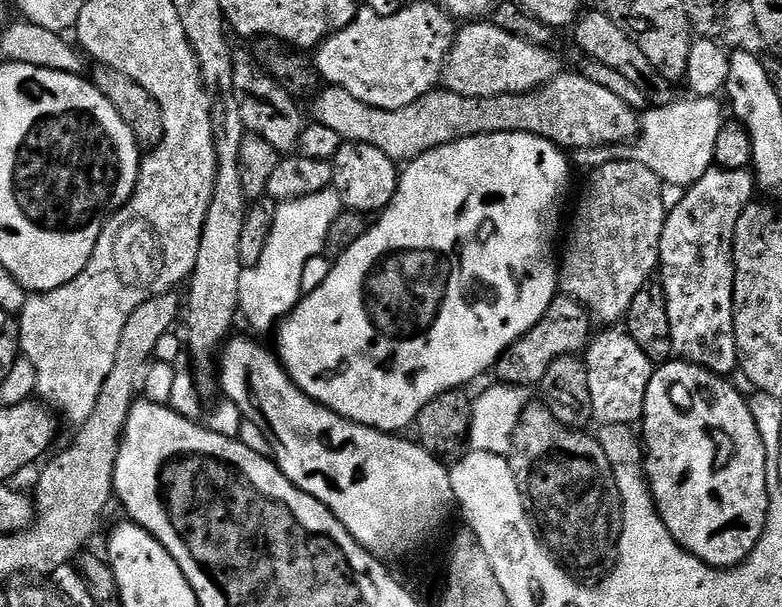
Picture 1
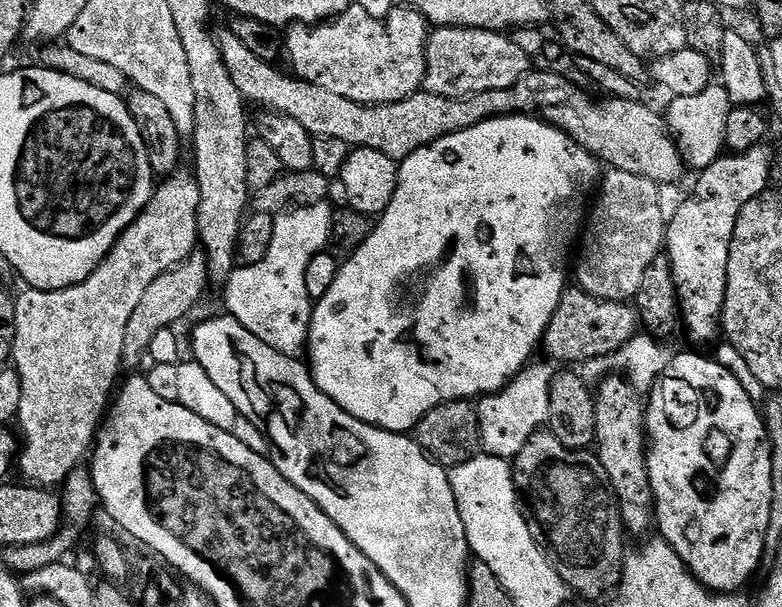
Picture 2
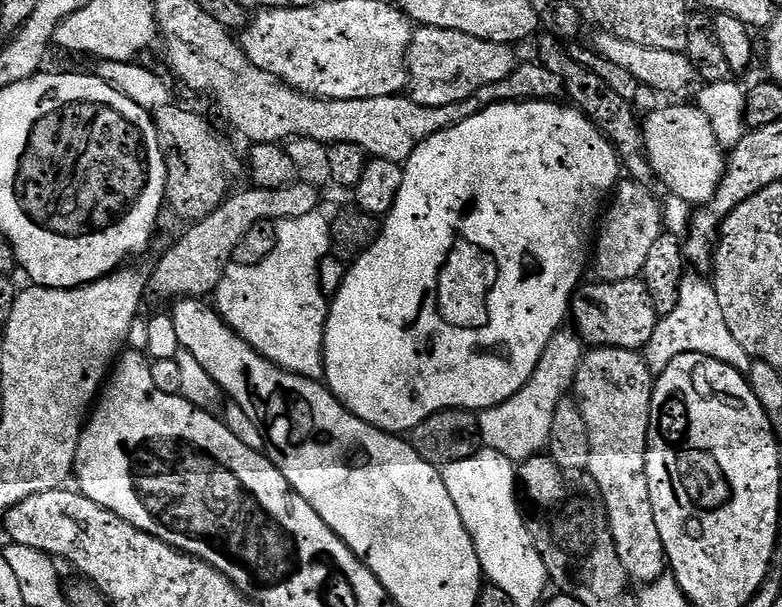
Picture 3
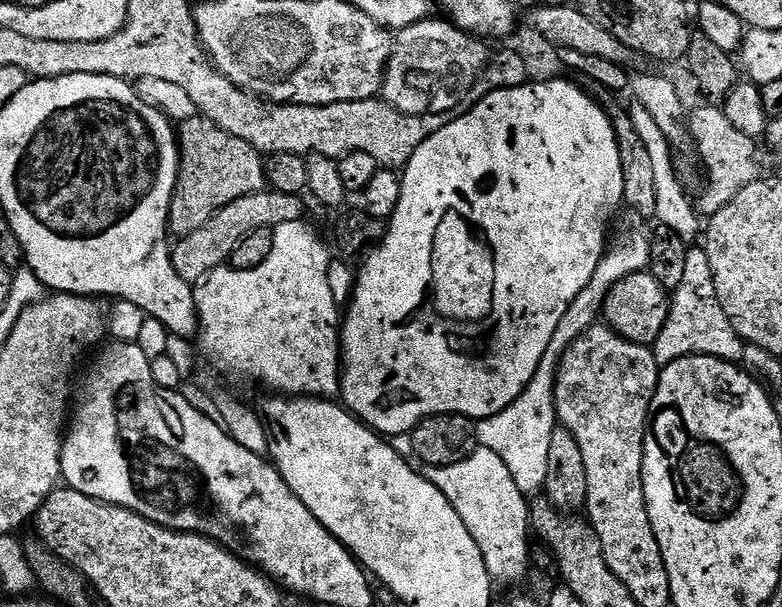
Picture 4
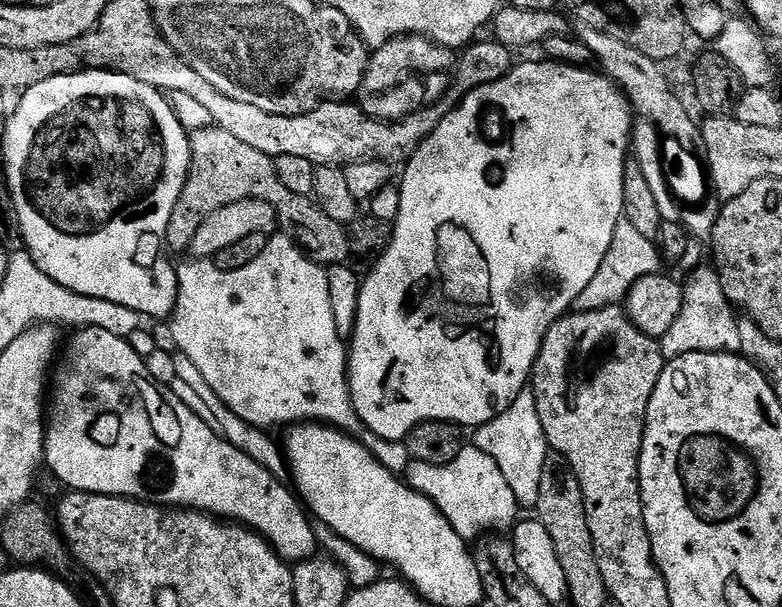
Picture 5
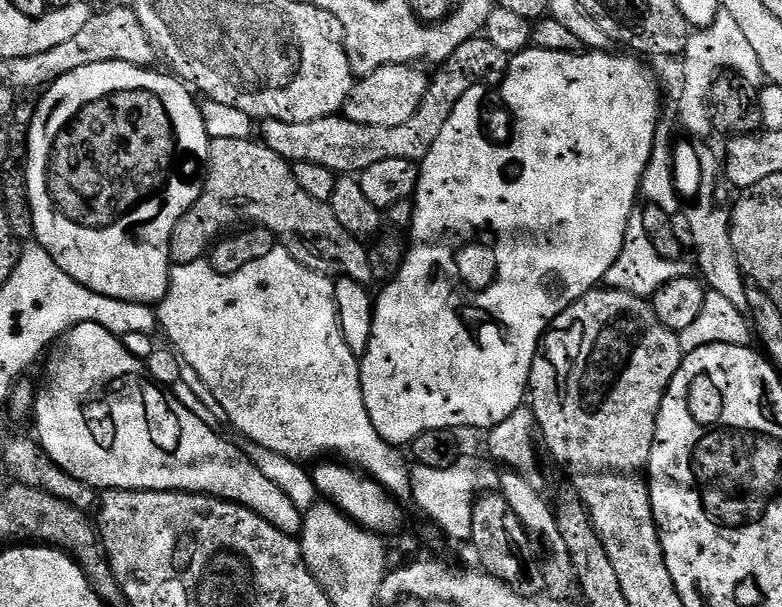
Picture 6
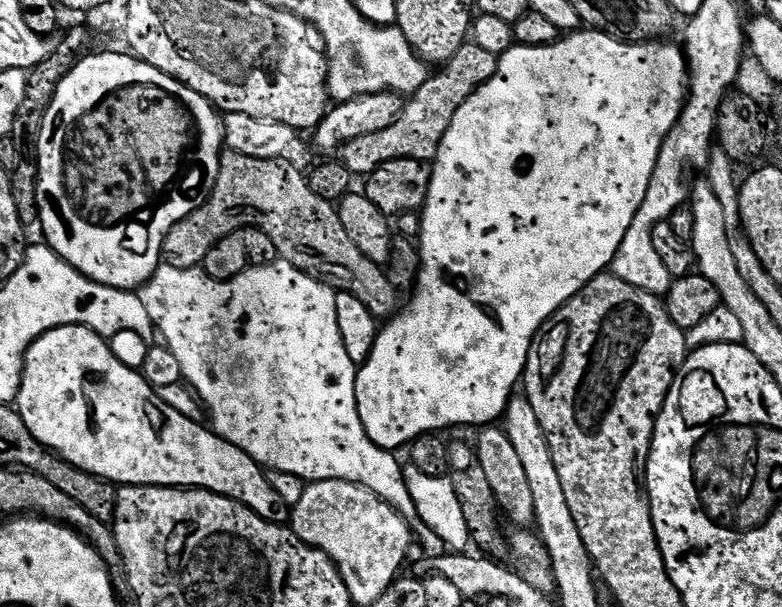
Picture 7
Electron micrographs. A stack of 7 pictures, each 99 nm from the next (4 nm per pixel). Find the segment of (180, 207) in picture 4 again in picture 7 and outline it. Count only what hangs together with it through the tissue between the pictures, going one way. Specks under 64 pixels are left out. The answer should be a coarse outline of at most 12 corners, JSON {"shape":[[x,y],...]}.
{"shape":[[225,151],[210,198],[166,234],[163,263],[201,267],[239,228],[372,316],[387,271],[288,158]]}

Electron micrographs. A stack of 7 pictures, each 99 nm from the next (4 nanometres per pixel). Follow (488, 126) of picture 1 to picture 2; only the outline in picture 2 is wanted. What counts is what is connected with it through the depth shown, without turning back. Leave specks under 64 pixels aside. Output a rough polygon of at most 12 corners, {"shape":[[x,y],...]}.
{"shape":[[218,43],[249,105],[397,162],[499,116],[534,116],[609,169],[686,172],[665,117],[558,72],[462,100],[359,104]]}

